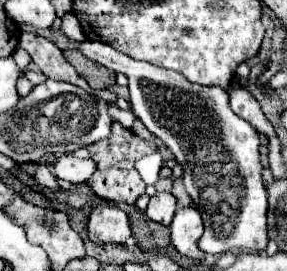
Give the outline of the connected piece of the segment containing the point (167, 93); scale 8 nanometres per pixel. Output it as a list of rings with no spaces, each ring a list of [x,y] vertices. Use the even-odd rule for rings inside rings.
[[[23,25],[21,31],[43,35],[59,49],[79,49],[99,65],[111,71],[123,71],[129,77],[129,101],[133,113],[171,149],[177,163],[183,167],[187,193],[201,201],[197,205],[205,223],[205,233],[199,239],[201,251],[221,255],[239,251],[263,253],[267,249],[267,191],[261,179],[263,165],[259,161],[259,133],[231,111],[227,91],[221,87],[191,83],[177,71],[169,71],[147,61],[135,61],[99,41],[75,43],[61,31],[35,29],[31,25]]]

